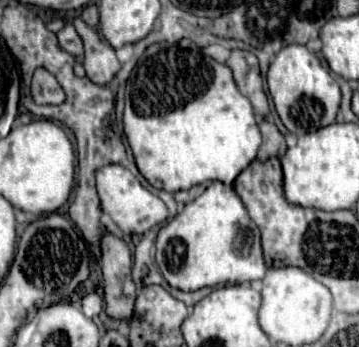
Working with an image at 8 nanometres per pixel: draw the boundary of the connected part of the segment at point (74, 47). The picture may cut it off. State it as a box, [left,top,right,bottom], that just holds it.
[57,25,83,59]

